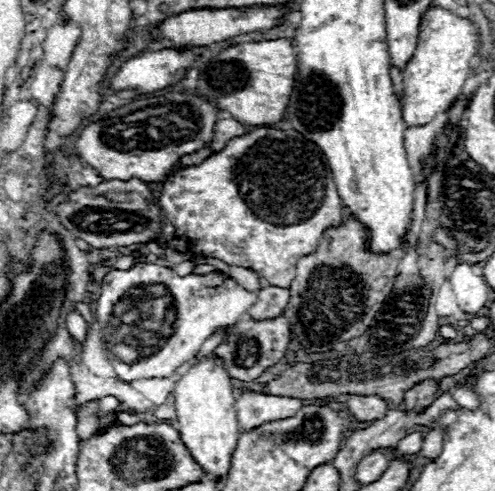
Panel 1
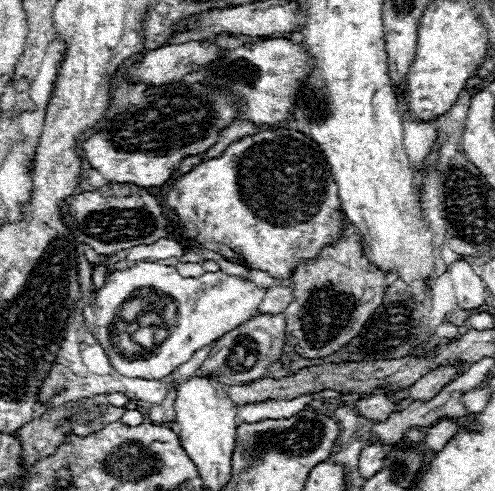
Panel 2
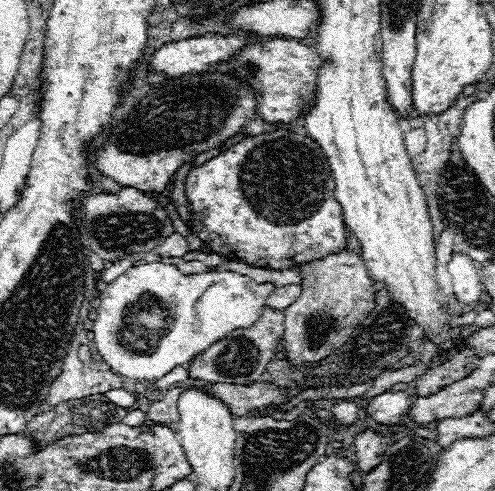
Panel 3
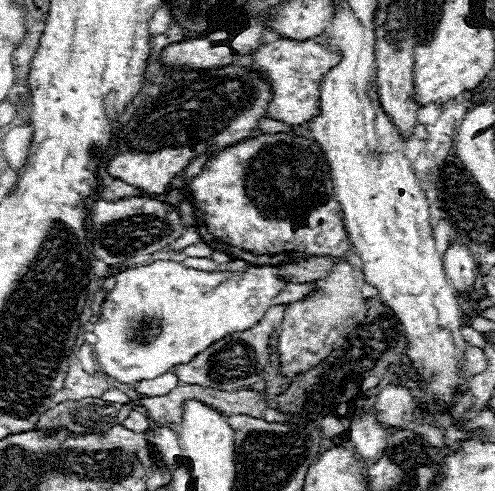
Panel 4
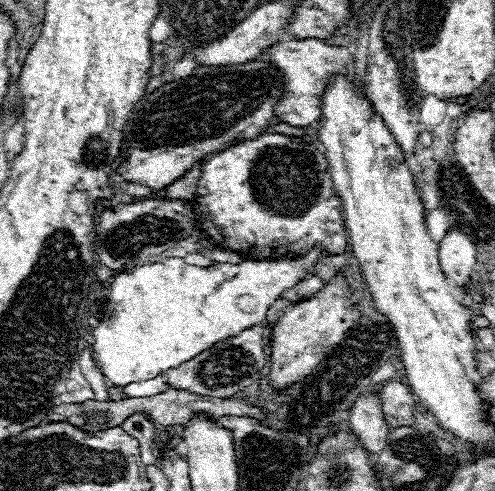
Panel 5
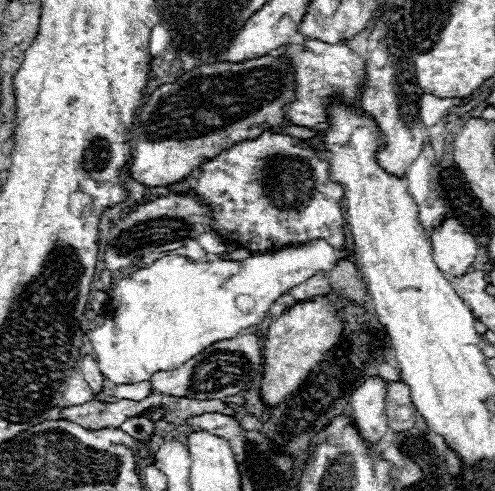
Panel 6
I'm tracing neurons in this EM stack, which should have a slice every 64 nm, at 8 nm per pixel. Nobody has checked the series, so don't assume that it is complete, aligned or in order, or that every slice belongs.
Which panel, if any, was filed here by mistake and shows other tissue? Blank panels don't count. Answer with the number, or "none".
none

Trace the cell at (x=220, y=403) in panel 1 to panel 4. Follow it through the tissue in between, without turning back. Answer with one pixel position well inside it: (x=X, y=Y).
(x=208, y=442)

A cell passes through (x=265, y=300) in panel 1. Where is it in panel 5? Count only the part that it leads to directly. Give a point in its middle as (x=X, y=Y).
(x=306, y=289)

